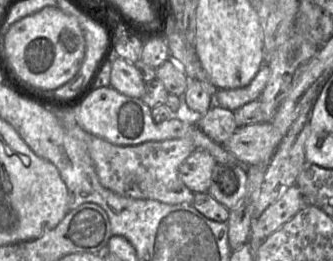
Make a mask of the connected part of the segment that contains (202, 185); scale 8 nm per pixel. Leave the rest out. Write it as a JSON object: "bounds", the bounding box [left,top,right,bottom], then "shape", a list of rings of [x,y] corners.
{"bounds":[179,150,217,193],"shape":[[[195,150],[180,166],[179,177],[193,193],[208,192],[217,162],[204,150]]]}

